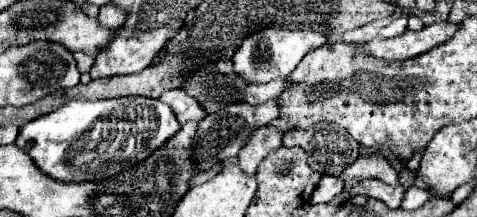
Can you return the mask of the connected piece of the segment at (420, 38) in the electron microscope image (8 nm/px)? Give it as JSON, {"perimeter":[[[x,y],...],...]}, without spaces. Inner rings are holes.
{"perimeter":[[[437,21],[433,25],[423,27],[421,31],[407,29],[403,35],[393,39],[375,37],[369,43],[365,43],[365,47],[373,57],[387,59],[387,61],[407,61],[445,43],[447,39],[453,37],[455,31],[457,31],[457,25],[451,25],[447,21],[445,23]]]}

